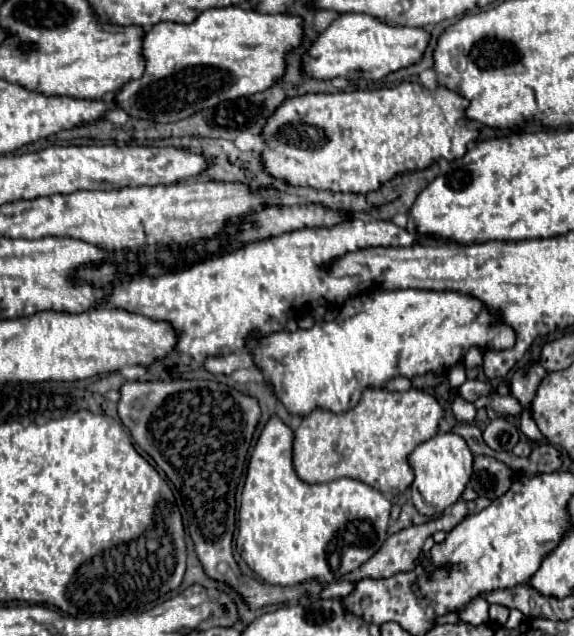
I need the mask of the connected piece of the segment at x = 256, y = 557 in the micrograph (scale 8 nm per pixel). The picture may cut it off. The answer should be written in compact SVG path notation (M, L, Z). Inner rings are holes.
M279 416L265 424L249 458L239 508L237 550L265 582L293 586L317 578L331 584L365 564L385 542L391 502L353 478L325 484L303 482L293 468L295 432Z

